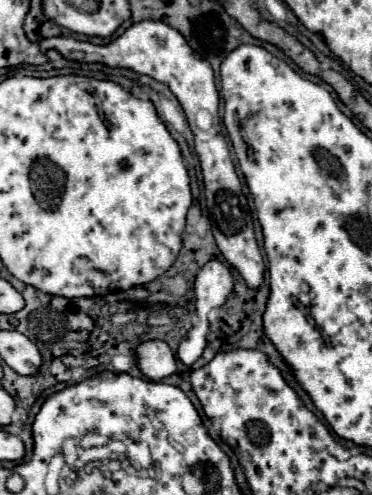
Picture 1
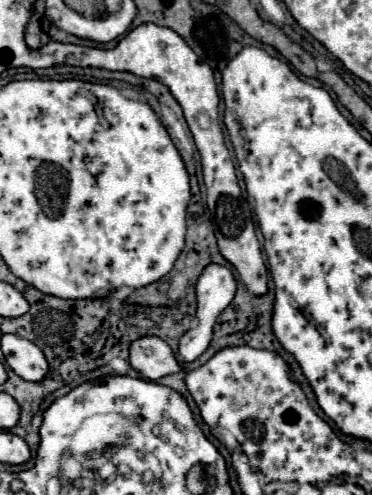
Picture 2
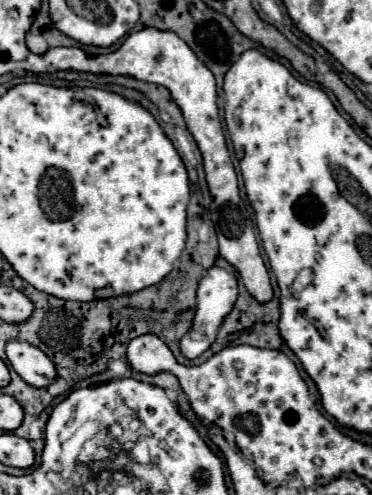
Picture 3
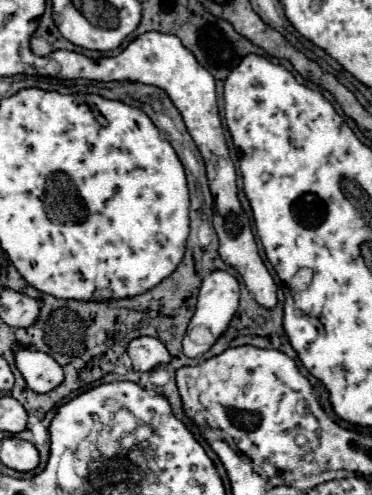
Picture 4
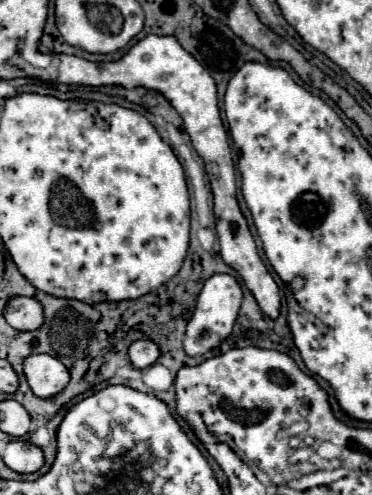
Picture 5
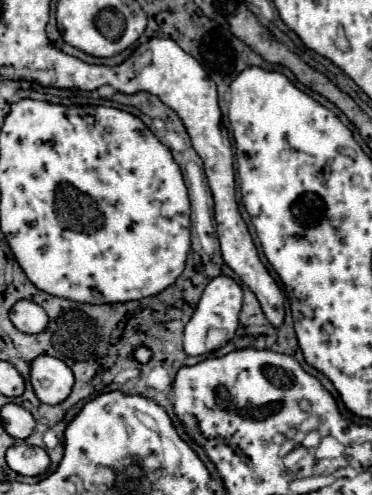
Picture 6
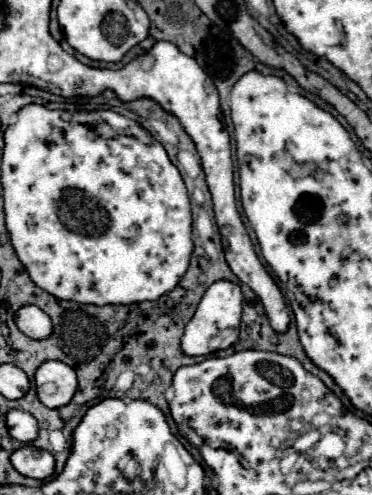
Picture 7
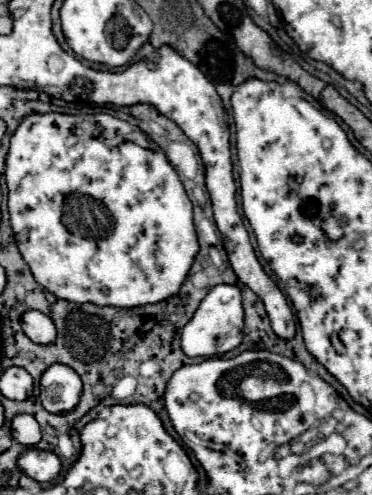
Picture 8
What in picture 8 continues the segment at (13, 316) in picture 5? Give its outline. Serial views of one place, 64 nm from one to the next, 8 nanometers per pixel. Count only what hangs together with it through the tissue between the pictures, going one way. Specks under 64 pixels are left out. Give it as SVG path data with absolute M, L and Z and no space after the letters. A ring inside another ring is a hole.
M38 310L26 312L22 316L22 328L24 328L24 334L36 344L52 344L56 340L54 322Z

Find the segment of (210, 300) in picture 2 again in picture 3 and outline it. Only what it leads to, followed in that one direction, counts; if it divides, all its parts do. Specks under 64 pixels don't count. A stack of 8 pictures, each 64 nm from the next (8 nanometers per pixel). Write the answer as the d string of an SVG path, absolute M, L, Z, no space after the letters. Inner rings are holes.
M216 266L210 268L206 272L206 276L198 284L198 306L196 306L192 326L184 334L184 338L180 340L180 350L182 350L182 354L186 358L194 360L194 358L198 358L200 354L204 354L212 346L212 342L216 340L218 328L222 326L224 318L232 312L236 298L238 298L238 280L236 280L236 276L230 274L224 268L216 268Z

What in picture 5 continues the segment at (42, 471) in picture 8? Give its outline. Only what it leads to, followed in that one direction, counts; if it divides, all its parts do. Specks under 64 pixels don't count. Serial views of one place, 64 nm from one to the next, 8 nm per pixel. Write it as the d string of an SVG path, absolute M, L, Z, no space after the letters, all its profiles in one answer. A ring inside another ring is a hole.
M12 440L4 450L4 462L18 474L32 474L44 466L44 454L26 440Z

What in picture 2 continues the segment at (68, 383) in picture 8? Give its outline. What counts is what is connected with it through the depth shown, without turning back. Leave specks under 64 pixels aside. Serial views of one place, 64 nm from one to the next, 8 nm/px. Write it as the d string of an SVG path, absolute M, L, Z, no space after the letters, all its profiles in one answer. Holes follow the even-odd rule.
M2 336L2 352L8 366L28 382L42 382L48 374L48 360L42 350L20 336Z

